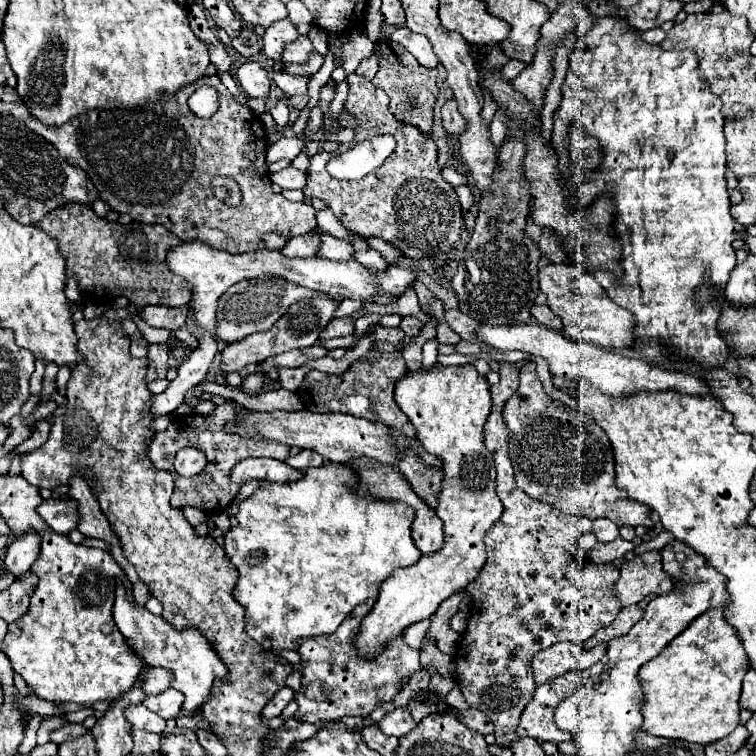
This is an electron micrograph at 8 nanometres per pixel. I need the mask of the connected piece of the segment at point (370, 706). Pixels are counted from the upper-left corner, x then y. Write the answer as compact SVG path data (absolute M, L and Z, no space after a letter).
M375 598L361 604L339 624L337 632L331 636L313 636L313 638L303 638L299 640L299 654L301 654L301 664L303 664L303 690L297 696L299 710L295 712L295 718L305 720L305 722L319 722L319 720L329 720L335 722L343 716L367 716L377 708L381 700L391 700L399 692L399 680L403 676L411 676L421 668L419 664L419 652L411 650L403 644L401 636L391 640L389 646L377 660L369 662L359 658L355 646L353 646L353 636L359 630L359 624L375 604Z

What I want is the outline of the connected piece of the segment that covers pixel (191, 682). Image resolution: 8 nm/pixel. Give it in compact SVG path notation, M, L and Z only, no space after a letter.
M117 584L115 592L117 594L115 594L113 618L115 618L119 632L123 632L123 636L129 640L129 644L135 648L135 652L143 658L143 662L147 662L151 666L163 666L163 668L173 670L175 680L171 686L185 694L185 702L183 702L179 716L193 716L195 710L207 702L213 680L217 676L227 674L225 664L219 660L217 652L211 648L211 642L195 626L185 626L185 628L177 630L175 626L171 626L169 620L163 620L163 616L155 616L145 606L137 604L127 594L123 584Z

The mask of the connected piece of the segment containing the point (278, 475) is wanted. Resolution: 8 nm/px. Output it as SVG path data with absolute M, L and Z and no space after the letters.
M245 458L231 470L231 478L235 482L247 482L251 478L267 480L267 482L295 482L303 476L303 470L289 466L287 462L275 458Z

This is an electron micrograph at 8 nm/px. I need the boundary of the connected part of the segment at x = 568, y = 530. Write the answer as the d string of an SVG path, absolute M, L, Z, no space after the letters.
M499 360L499 384L491 386L491 398L493 408L489 414L489 428L485 428L485 446L493 454L495 468L497 468L497 496L503 502L503 514L501 518L491 526L491 530L485 534L485 546L487 546L487 562L483 570L479 572L477 580L473 580L465 590L473 596L473 626L467 626L465 634L461 636L459 648L463 652L463 658L455 658L457 664L457 684L465 694L465 700L469 706L479 708L489 716L489 720L495 724L495 738L497 746L509 746L517 740L517 726L519 716L527 702L533 698L535 682L531 672L531 660L539 650L545 650L557 642L585 642L591 638L597 630L609 626L615 616L621 610L619 600L613 598L613 584L619 578L619 568L615 564L589 563L587 556L583 556L577 548L579 530L575 528L577 518L567 516L559 512L559 508L543 504L541 500L531 500L521 488L515 484L511 458L509 458L509 438L511 432L507 432L507 424L503 420L503 408L507 400L517 392L519 386L519 364Z

